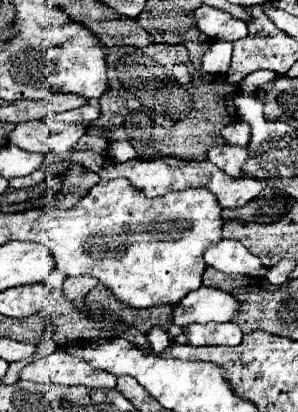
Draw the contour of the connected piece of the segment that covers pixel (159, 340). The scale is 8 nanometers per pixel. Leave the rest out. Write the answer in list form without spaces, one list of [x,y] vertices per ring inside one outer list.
[[[153,327],[147,333],[147,337],[149,337],[149,343],[151,343],[151,347],[153,347],[155,353],[161,353],[167,347],[167,333],[161,327]]]

